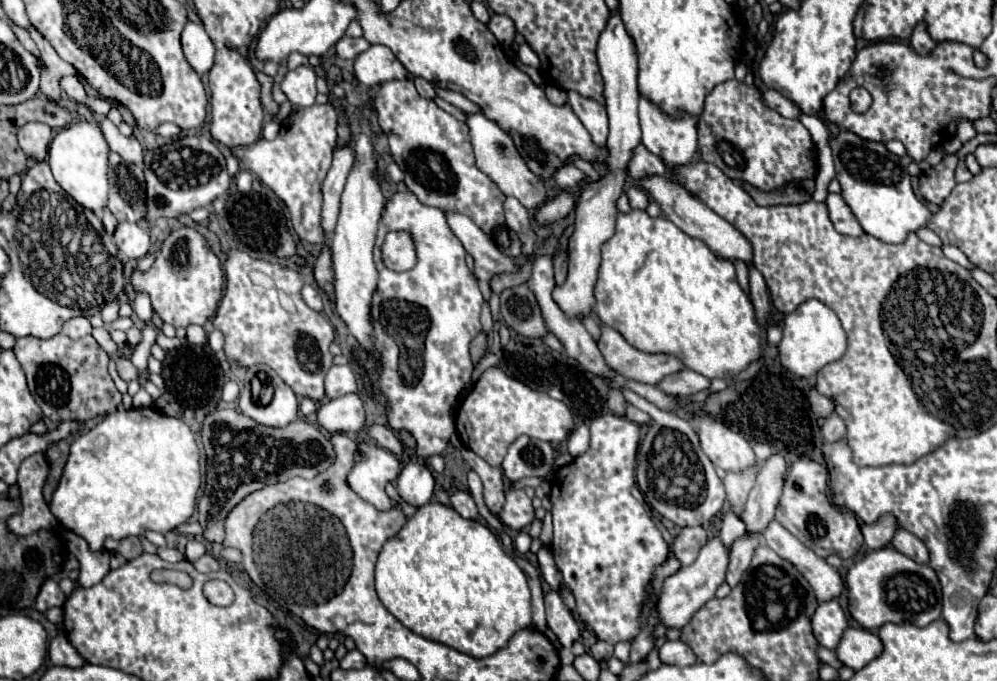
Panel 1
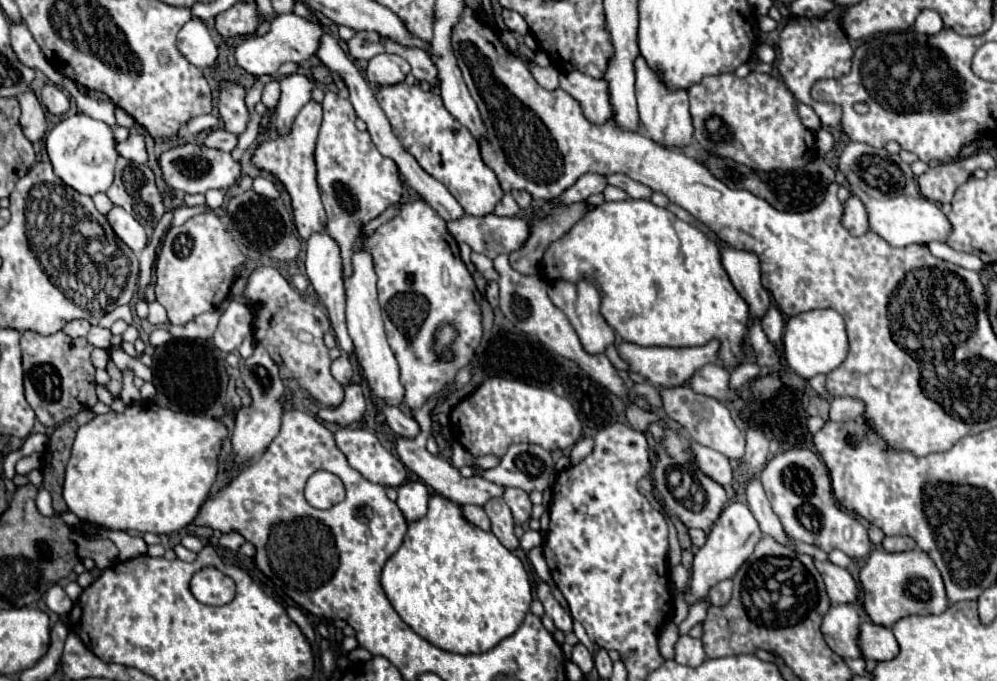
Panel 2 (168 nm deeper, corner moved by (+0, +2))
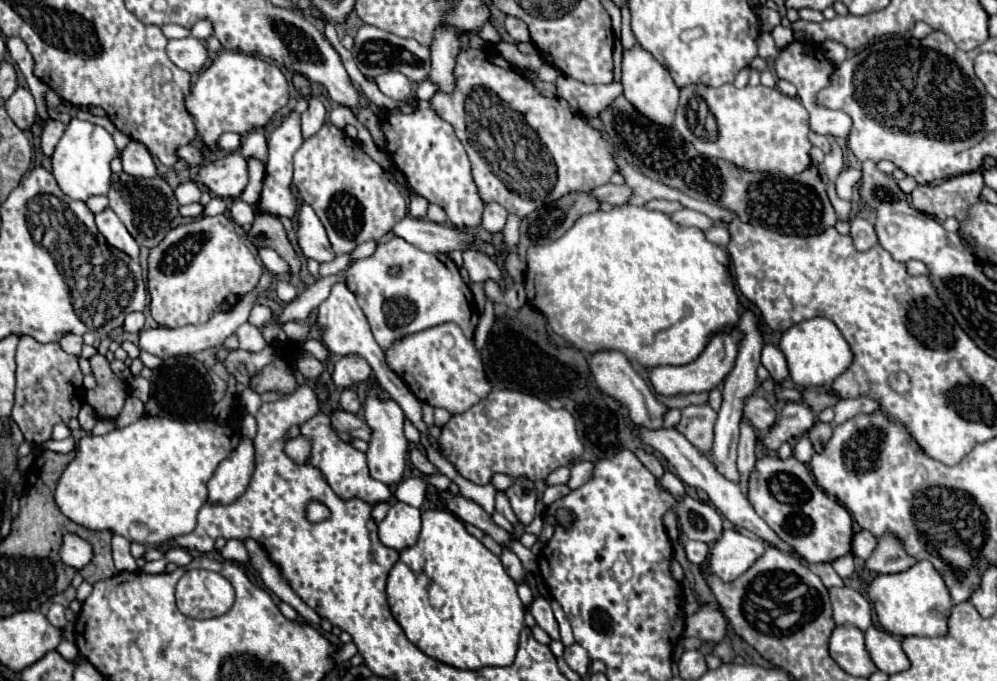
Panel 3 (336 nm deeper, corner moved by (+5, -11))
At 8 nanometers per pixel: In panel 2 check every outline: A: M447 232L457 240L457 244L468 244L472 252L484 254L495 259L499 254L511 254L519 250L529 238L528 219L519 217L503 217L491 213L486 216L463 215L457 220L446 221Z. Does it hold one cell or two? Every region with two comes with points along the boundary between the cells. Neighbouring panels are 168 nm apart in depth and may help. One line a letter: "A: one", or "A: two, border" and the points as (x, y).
A: one

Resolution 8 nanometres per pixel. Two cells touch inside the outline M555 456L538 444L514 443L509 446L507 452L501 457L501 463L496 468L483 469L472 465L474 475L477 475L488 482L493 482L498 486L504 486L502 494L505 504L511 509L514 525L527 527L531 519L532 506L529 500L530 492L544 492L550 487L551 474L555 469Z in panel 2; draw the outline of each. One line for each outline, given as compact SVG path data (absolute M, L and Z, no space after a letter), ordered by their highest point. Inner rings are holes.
M514 443L501 457L496 468L483 469L472 465L474 475L504 488L520 488L530 492L544 492L550 487L555 469L555 456L538 444Z
M504 488L502 494L505 504L511 509L514 525L522 525L527 527L531 519L532 506L531 500L527 493L520 488Z

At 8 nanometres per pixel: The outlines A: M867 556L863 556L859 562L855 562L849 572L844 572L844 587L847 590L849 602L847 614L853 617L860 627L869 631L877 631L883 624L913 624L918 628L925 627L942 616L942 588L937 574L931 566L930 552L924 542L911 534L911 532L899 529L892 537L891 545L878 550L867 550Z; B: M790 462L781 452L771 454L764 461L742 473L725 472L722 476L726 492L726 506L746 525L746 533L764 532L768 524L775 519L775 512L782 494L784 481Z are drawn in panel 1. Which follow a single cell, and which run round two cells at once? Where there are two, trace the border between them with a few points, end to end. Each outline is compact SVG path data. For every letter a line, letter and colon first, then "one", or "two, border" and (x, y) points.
A: two, border (891, 546), (918, 563), (925, 563), (927, 565)
B: two, border (762, 461), (750, 489), (739, 517)

